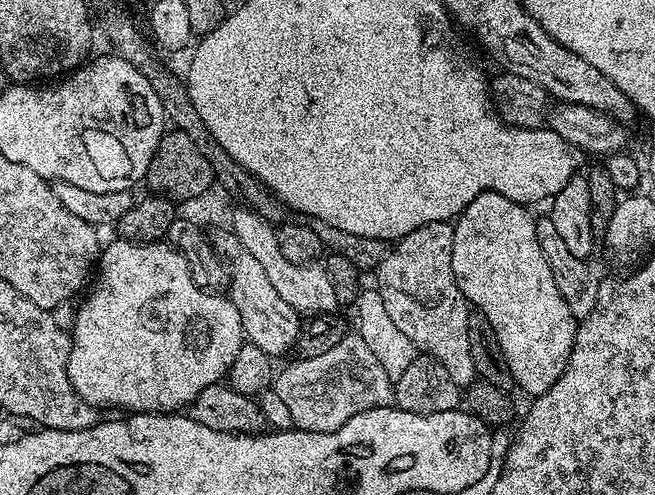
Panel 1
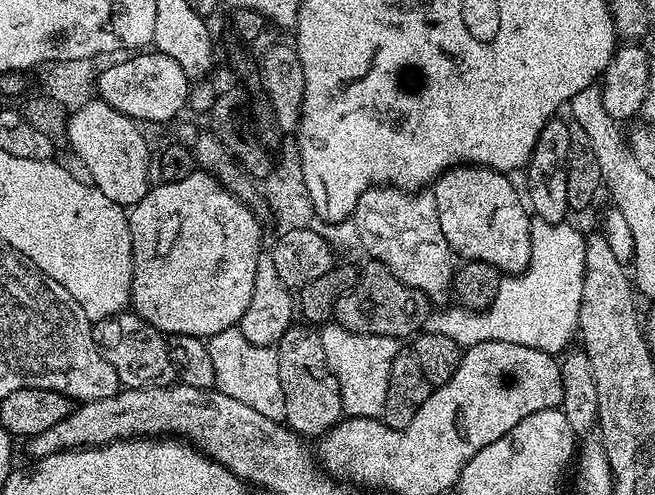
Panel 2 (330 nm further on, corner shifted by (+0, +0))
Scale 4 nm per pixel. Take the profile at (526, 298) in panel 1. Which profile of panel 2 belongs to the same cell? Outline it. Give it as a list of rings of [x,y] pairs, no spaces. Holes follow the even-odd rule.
[[[462,164],[458,168],[441,172],[430,191],[438,210],[438,226],[442,226],[442,234],[446,234],[448,247],[457,257],[464,256],[460,258],[465,261],[477,260],[492,264],[502,274],[519,274],[526,270],[530,262],[532,220],[521,193],[519,196],[515,186],[508,180],[511,179],[505,173],[483,168],[481,164]]]

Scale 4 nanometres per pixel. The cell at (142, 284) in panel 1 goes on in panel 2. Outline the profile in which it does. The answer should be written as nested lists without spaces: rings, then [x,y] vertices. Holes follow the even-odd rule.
[[[197,170],[190,174],[190,178],[182,178],[182,182],[163,182],[149,187],[140,201],[131,205],[128,212],[128,225],[130,226],[130,238],[132,239],[132,298],[131,311],[143,318],[147,324],[154,326],[165,337],[171,338],[180,335],[198,336],[207,338],[218,334],[227,328],[235,328],[239,325],[242,314],[246,314],[246,306],[250,306],[250,294],[254,294],[254,274],[258,266],[258,258],[262,255],[260,240],[262,241],[262,224],[251,212],[249,205],[232,195],[215,176],[210,173]]]

